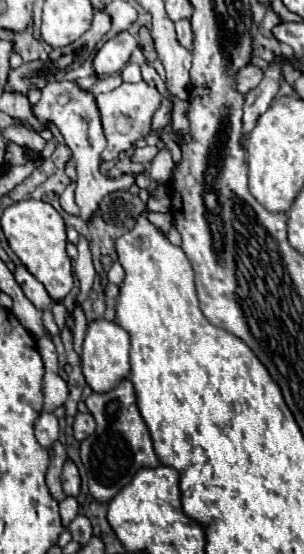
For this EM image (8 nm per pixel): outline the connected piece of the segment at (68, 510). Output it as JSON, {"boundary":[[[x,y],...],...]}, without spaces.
{"boundary":[[[65,498],[63,502],[59,502],[59,514],[61,514],[61,520],[63,520],[63,528],[67,528],[69,522],[79,514],[77,500],[75,498]]]}

